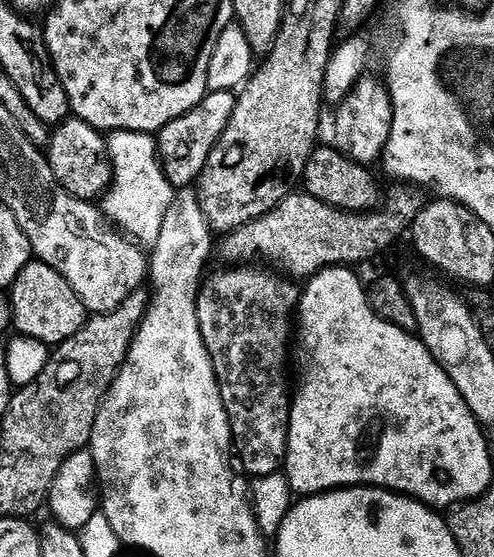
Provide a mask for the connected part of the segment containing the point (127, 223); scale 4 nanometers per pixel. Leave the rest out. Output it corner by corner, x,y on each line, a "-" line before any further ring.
115,131
108,133
106,142
111,159
112,184
101,202
103,214
114,225
119,224
117,226
130,237
156,241
165,214
165,208
156,204
158,201
164,203
167,198
164,196
166,185
156,139
145,132

